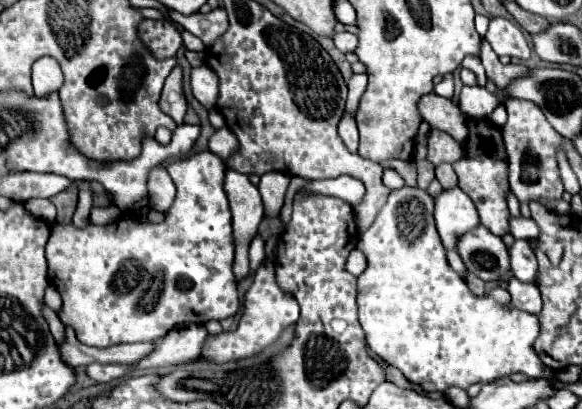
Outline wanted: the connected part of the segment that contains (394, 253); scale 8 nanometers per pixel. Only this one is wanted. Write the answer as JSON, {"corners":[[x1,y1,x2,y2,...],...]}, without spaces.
{"corners":[[409,186,393,190,375,222,361,234,357,248,367,256,367,268,357,280,359,322,367,346,387,364,399,368,407,380,419,384,427,392,445,392,451,386,467,390,477,382,489,384,515,372,535,380,549,378,551,370,533,350,539,332,537,318,513,308,511,296,507,296,505,288,497,286,483,296,475,296,467,288,465,280,447,264,445,248,433,220,433,198,425,190]]}

